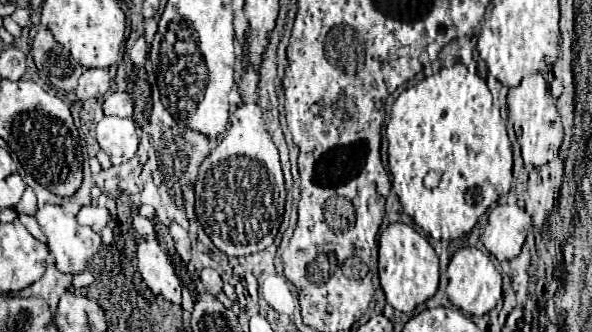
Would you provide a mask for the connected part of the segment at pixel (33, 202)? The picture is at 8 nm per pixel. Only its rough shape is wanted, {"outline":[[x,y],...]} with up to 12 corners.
{"outline":[[31,186],[25,188],[17,210],[33,214],[37,198]]}

